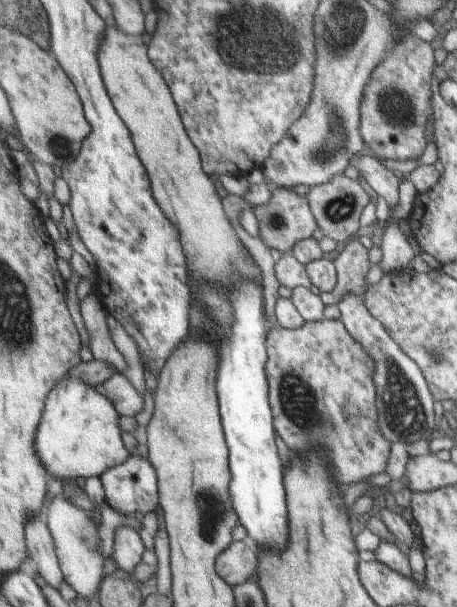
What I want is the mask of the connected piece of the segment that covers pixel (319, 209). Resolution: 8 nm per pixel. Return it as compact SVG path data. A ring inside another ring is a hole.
M333 175L332 179L325 184L309 188L305 198L308 200L311 211L315 214L323 236L327 236L335 242L343 242L357 232L361 210L367 204L367 194L363 192L363 188L355 180L344 175Z

